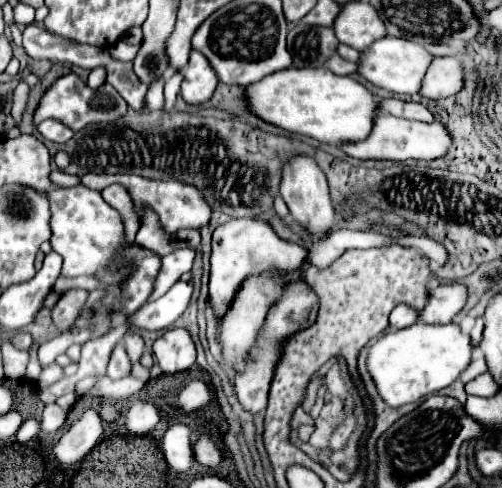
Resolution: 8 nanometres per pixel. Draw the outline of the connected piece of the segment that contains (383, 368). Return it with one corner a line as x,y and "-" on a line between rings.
413,323
399,331
387,331
369,347
367,371
377,387
379,397
389,407
401,407
419,401
451,385
471,361
471,339
461,333
459,325
425,325

